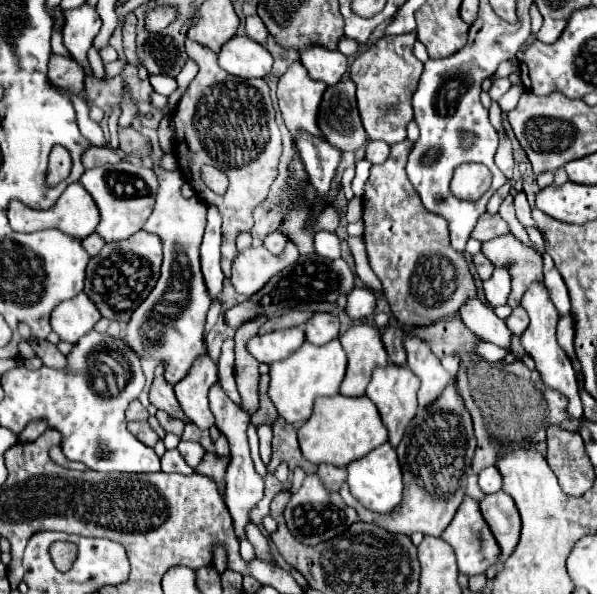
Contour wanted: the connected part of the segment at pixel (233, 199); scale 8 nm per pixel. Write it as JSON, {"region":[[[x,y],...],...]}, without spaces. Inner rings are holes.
{"region":[[[185,40],[189,58],[199,64],[199,74],[187,86],[179,100],[175,120],[175,148],[179,170],[193,186],[195,194],[207,204],[215,204],[223,218],[223,244],[221,244],[221,268],[229,278],[233,258],[237,258],[235,238],[241,232],[253,228],[253,208],[267,196],[269,186],[277,176],[277,164],[281,156],[281,132],[275,122],[275,110],[269,96],[269,84],[261,78],[245,80],[227,74],[217,64],[217,54],[193,40]],[[213,164],[229,178],[229,188],[223,196],[211,192],[201,180],[201,166]]]}

